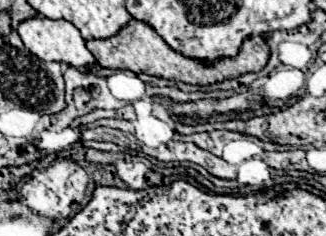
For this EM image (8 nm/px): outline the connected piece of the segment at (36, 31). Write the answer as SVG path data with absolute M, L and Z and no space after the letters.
M33 16L27 20L21 20L17 26L17 32L25 44L25 48L35 54L41 60L55 60L55 62L67 62L71 66L79 66L79 68L87 68L87 66L95 66L95 58L93 54L87 50L85 40L81 38L79 30L67 22L67 20L51 20L45 16Z

